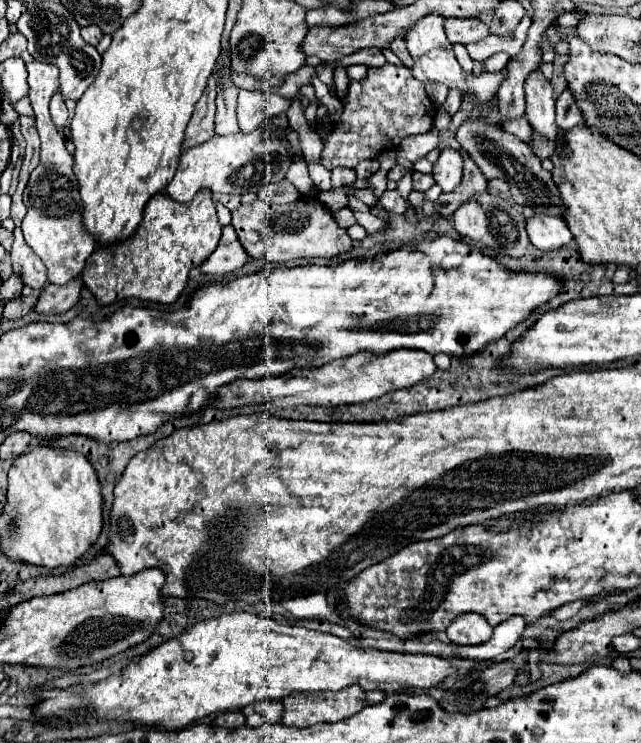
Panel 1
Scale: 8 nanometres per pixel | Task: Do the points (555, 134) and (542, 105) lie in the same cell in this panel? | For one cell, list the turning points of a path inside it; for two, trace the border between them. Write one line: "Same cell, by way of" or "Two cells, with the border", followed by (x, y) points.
Same cell, by way of (542, 120)

